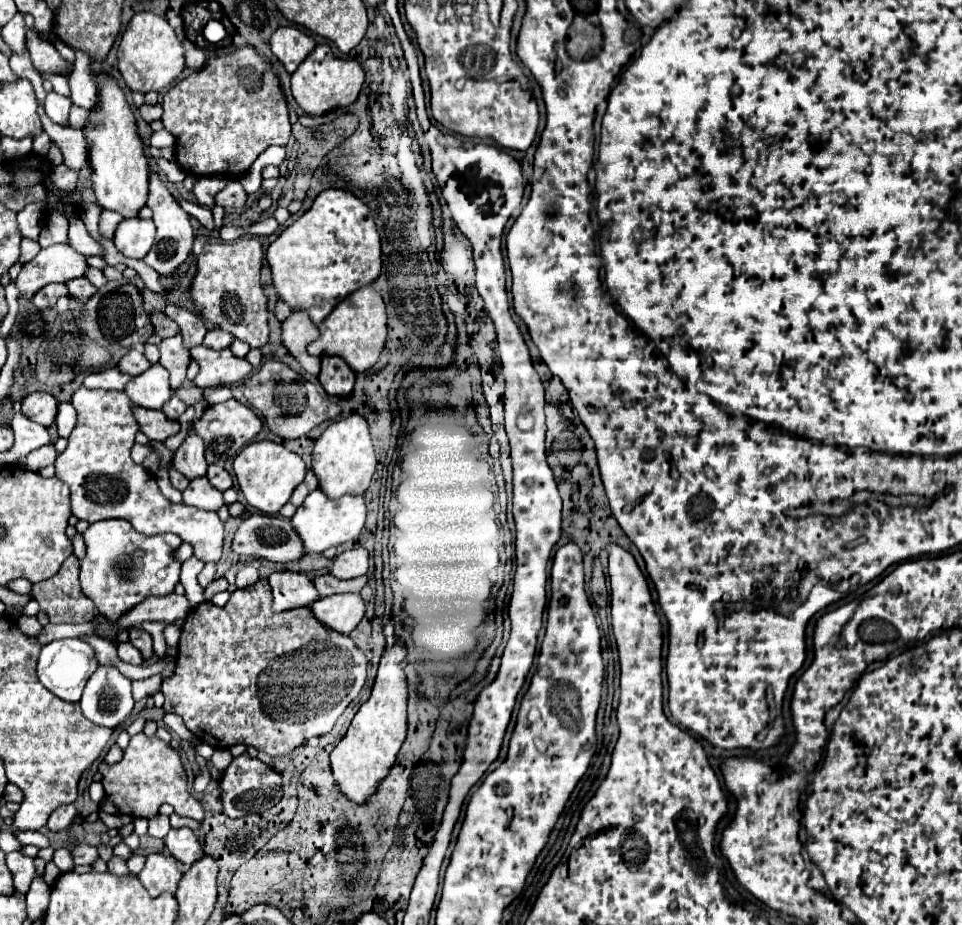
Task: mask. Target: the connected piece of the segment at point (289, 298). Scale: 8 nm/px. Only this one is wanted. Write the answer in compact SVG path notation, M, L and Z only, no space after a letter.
M330 188L314 200L306 214L282 230L268 246L266 258L280 298L320 324L340 300L380 276L382 242L368 206L348 190Z

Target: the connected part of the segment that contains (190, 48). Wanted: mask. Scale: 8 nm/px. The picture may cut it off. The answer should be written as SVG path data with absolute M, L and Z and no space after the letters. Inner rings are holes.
M186 42L184 48L186 48L186 66L190 70L200 70L208 60L208 52L198 48L198 46L194 46L192 42Z

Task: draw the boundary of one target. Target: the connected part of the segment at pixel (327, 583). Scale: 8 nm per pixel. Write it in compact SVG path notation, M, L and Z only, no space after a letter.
M324 574L314 580L314 586L320 592L320 596L334 596L340 592L360 592L366 586L366 582L368 582L368 576L358 576L352 580L338 580L332 574Z

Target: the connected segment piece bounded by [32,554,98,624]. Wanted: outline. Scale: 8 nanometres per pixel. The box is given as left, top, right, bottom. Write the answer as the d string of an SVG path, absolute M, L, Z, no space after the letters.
M72 554L64 560L60 572L32 586L32 596L52 624L90 622L96 618L96 606L80 590L78 558Z

